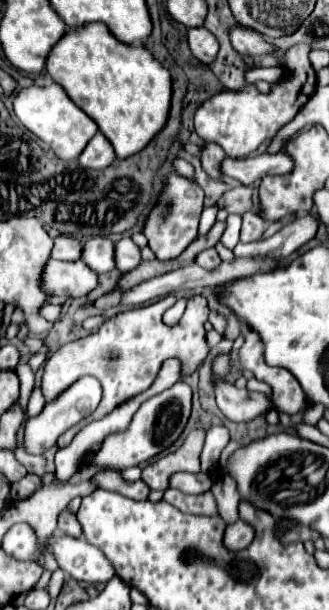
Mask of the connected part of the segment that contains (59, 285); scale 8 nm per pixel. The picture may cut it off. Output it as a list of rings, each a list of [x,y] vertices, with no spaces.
[[[50,258],[42,268],[40,288],[46,296],[82,298],[96,288],[96,274],[84,262],[62,262]]]

